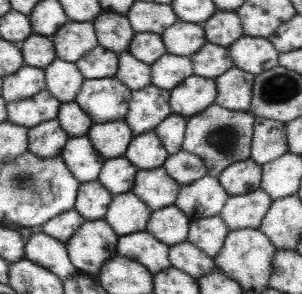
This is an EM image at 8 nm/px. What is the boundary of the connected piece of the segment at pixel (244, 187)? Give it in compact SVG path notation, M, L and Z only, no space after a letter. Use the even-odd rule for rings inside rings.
M247 159L227 165L216 177L228 196L243 195L260 187L261 166Z

